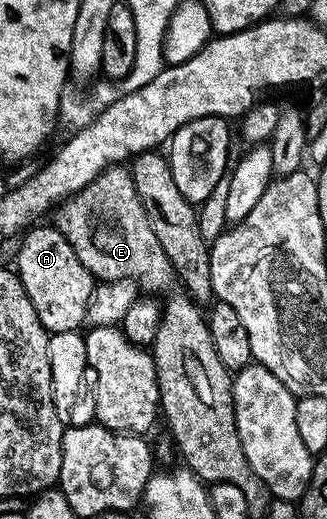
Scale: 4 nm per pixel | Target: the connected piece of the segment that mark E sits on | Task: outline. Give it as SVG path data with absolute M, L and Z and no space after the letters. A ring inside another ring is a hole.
M115 166L105 168L103 172L84 190L80 190L74 196L62 201L53 209L53 227L68 238L72 250L76 250L76 258L84 262L95 281L113 282L116 280L132 280L143 293L158 294L156 292L170 292L179 283L178 273L175 272L168 254L164 254L164 246L156 238L152 230L152 222L148 222L148 214L144 214L144 206L140 202L140 194L136 194L134 179L130 168L126 166Z

